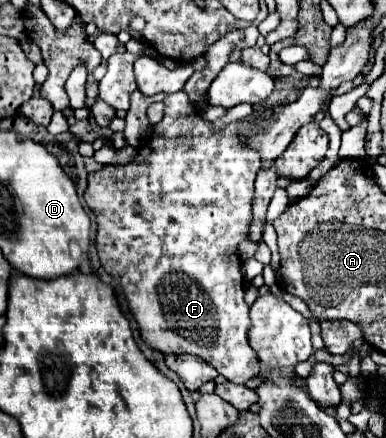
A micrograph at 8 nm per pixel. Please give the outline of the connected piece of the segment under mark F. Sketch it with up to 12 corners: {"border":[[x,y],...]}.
{"border":[[182,90],[88,176],[100,262],[148,348],[228,382],[256,150]]}

